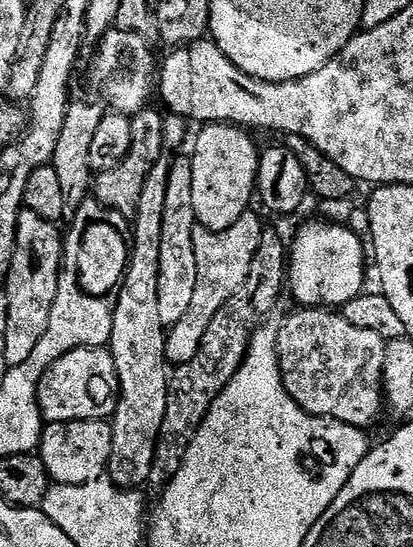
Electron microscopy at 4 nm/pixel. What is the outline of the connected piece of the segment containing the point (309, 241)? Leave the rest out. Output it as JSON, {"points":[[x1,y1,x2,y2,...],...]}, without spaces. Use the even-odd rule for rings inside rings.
{"points":[[331,219,311,221,299,229,295,242,289,245,289,291,299,300,303,307,342,307,349,303,349,299,359,296,364,292,363,280,367,277,369,269,369,253,363,250,363,241,351,229,346,229,346,224,336,223]]}

